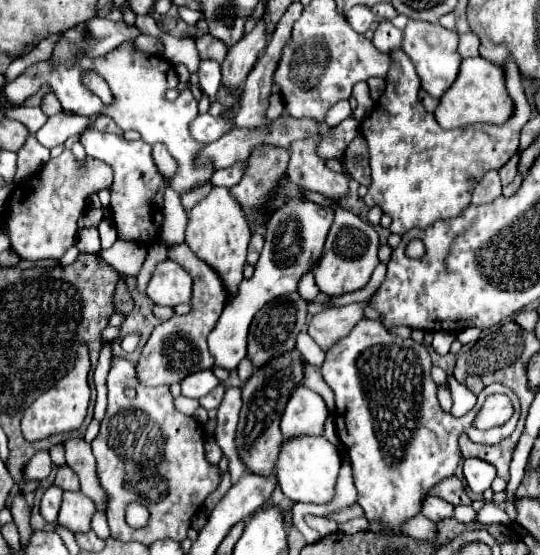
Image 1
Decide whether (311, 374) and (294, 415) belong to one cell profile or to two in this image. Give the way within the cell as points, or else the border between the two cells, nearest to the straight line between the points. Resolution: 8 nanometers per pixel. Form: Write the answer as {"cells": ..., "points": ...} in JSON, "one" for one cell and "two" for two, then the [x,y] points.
{"cells":"two","points":[[302,384],[305,385],[305,387],[308,387],[309,389],[315,391],[315,393],[321,395],[321,397],[325,400],[329,413]]}

